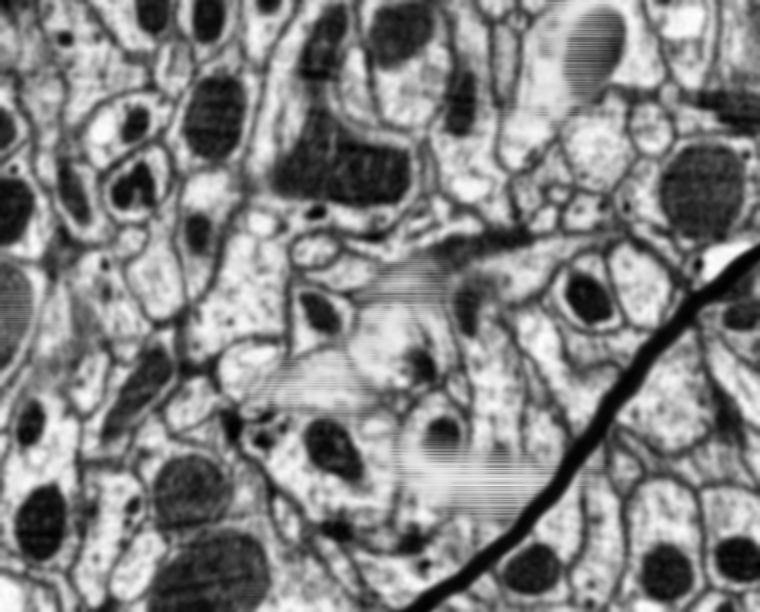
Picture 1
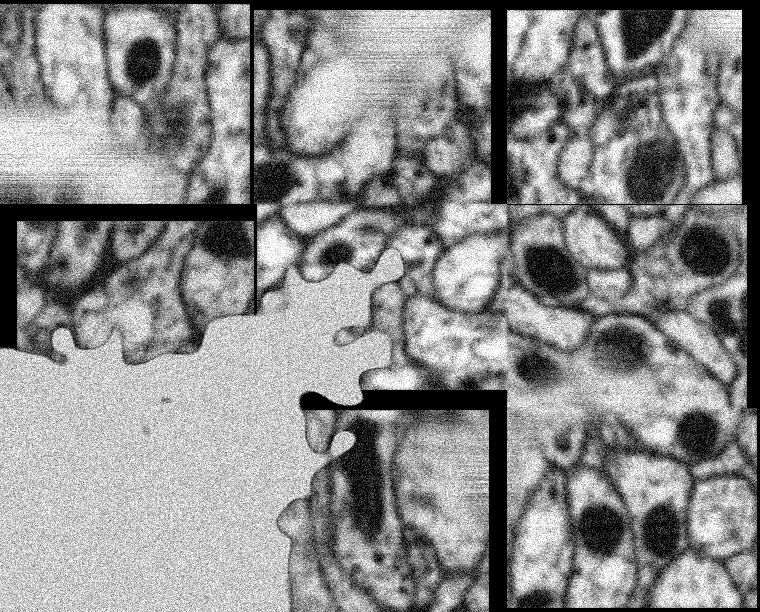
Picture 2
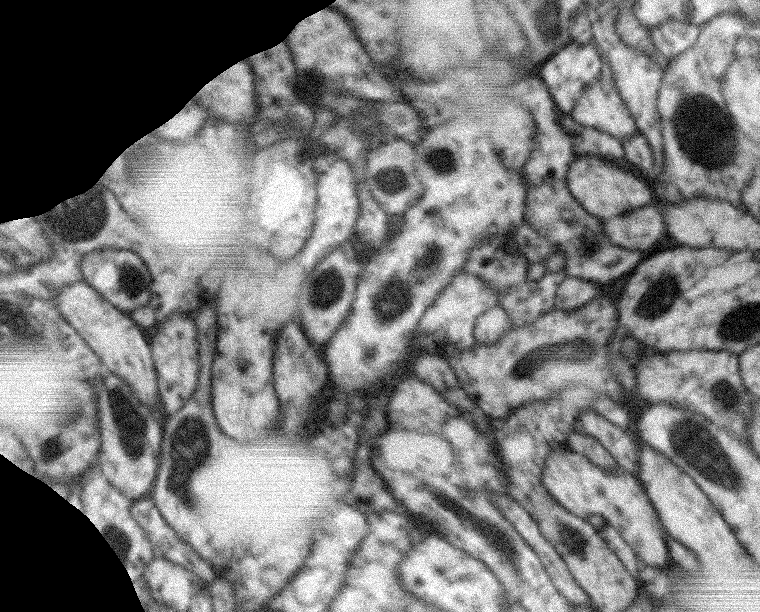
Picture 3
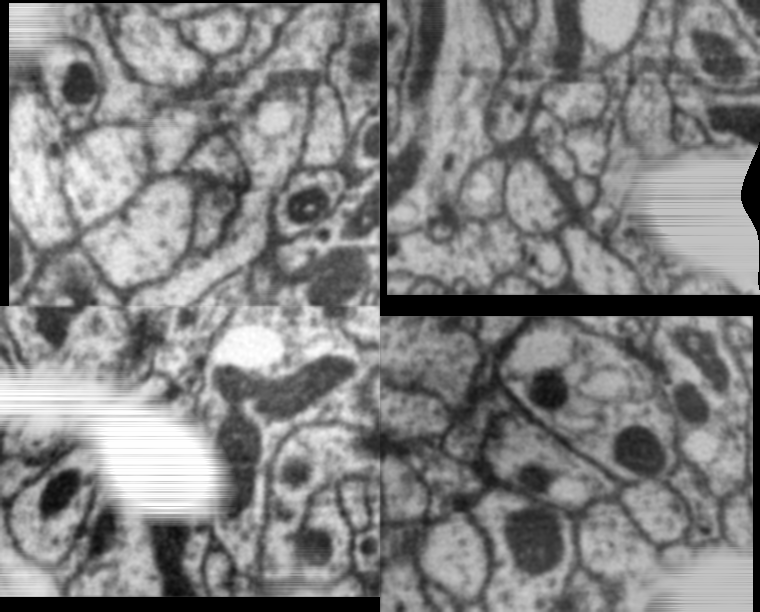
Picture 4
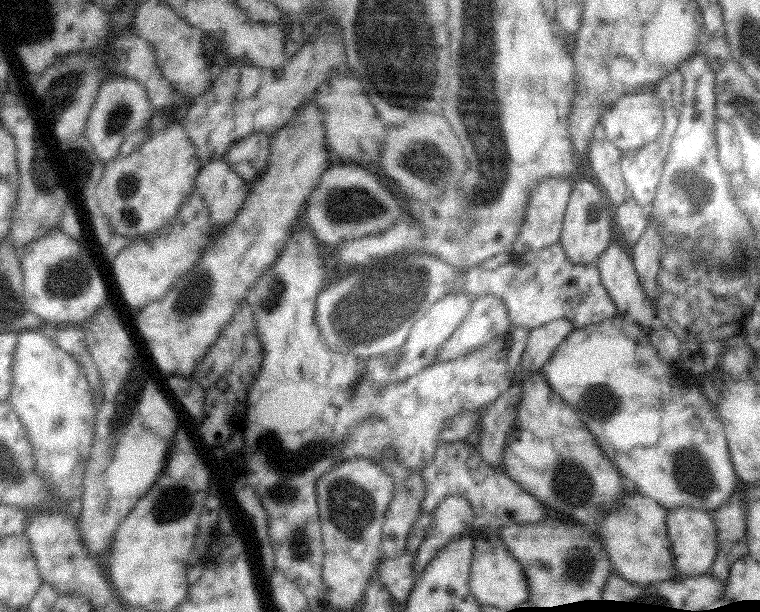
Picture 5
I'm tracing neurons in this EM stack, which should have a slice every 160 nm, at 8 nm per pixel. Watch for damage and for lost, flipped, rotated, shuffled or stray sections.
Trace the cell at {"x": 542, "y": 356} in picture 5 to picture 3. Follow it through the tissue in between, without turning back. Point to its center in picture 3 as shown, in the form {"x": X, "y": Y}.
{"x": 551, "y": 209}

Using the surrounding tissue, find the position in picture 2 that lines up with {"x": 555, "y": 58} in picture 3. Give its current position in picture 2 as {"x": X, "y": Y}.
{"x": 604, "y": 108}

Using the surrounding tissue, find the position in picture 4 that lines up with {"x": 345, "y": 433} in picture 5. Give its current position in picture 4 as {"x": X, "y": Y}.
{"x": 299, "y": 386}

